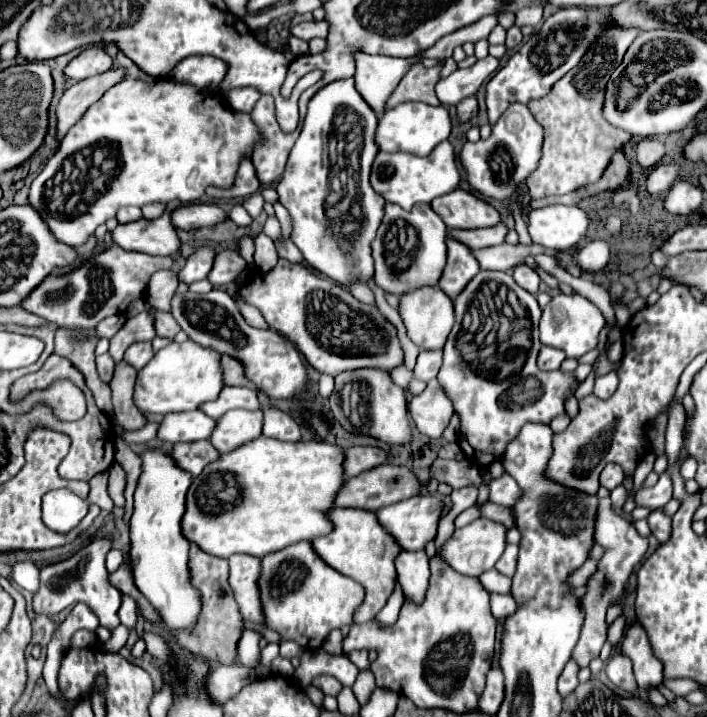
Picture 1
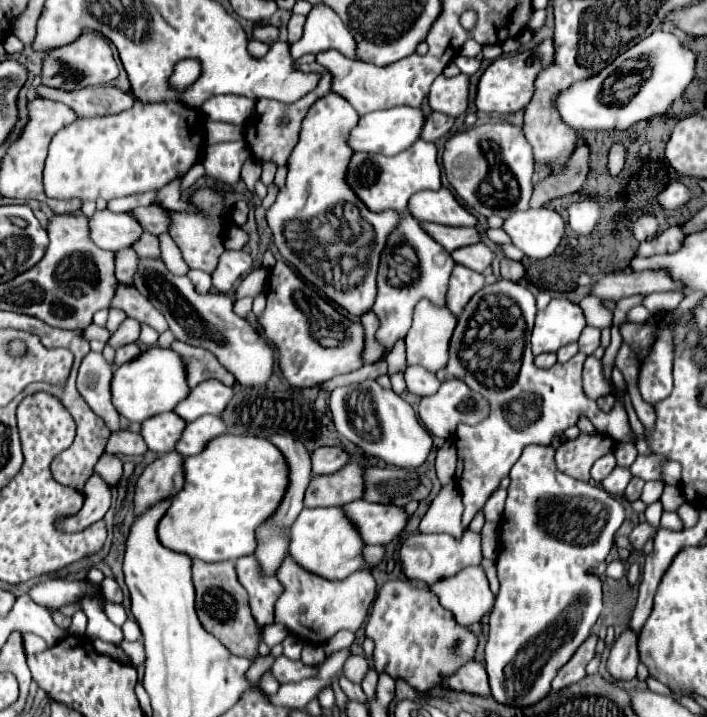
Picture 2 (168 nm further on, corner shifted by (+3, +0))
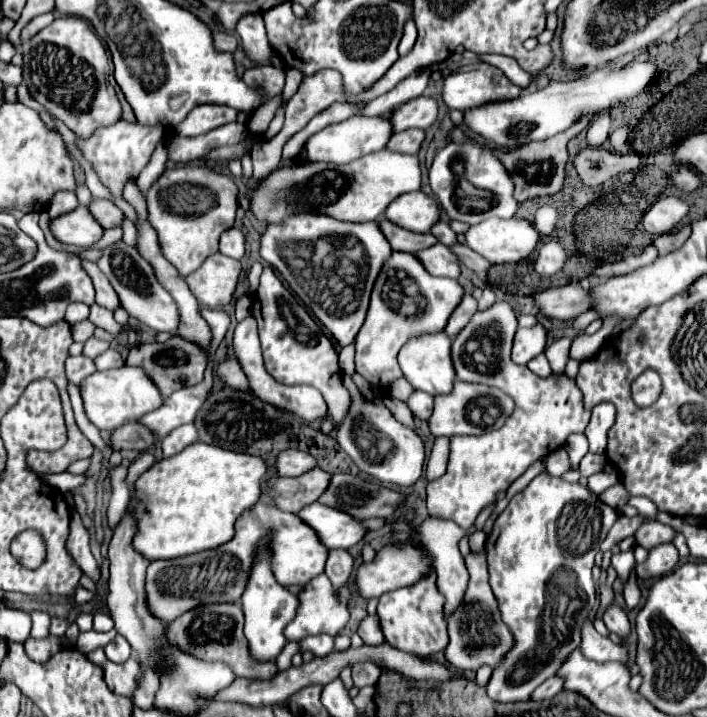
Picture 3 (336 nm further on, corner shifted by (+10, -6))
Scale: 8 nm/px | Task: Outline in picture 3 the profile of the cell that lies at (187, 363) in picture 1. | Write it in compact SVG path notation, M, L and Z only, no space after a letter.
M123 365L119 369L109 369L109 371L95 371L83 381L81 397L89 421L97 425L101 431L115 431L125 423L135 423L145 413L163 405L163 395L153 383L153 379L147 375L147 371L143 367L131 367L131 365Z

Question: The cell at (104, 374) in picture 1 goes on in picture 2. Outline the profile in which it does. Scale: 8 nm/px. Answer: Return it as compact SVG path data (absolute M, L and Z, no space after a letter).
M90 351L78 369L78 379L76 379L76 387L78 393L82 395L82 399L90 405L90 409L94 409L94 413L106 421L104 425L112 431L118 433L120 425L118 425L118 413L110 401L110 379L112 379L112 365L102 357L102 353L94 353Z

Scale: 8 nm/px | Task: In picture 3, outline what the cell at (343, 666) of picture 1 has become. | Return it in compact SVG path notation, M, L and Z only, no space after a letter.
M355 663L351 665L351 673L353 673L353 683L357 689L365 687L365 685L375 685L381 669L375 663Z

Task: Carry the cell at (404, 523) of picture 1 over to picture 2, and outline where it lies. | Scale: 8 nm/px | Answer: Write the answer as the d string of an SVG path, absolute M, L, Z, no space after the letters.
M352 501L352 505L342 505L346 517L356 525L362 541L366 545L386 545L404 529L408 517L404 509L396 505L378 505L366 501Z

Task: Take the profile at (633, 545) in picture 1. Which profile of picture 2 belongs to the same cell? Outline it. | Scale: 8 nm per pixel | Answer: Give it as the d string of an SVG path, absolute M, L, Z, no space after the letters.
M644 521L644 523L638 523L638 525L634 527L634 531L630 533L630 543L634 545L636 551L640 551L640 549L644 547L644 543L646 543L652 535L654 535L654 527L652 527L652 525L648 525L646 521Z

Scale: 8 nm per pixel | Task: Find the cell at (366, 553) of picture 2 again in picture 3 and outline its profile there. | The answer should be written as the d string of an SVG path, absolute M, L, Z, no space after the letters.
M329 551L325 573L329 575L335 587L347 583L353 575L353 569L355 569L355 557L349 551Z

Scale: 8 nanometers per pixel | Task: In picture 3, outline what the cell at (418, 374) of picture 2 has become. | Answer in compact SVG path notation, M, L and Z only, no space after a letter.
M413 391L411 397L407 399L407 405L413 411L413 415L417 415L421 419L429 419L429 415L433 411L433 397L427 395L425 391Z

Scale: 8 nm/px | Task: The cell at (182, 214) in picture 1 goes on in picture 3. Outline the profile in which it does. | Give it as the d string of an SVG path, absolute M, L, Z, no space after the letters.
M93 199L93 203L89 205L89 211L95 215L95 219L99 219L99 223L105 227L105 229L111 229L111 227L121 227L123 225L123 211L113 203L113 201L107 201L107 199Z

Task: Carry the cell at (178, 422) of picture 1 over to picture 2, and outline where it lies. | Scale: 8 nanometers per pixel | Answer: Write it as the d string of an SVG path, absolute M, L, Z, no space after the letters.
M160 413L142 423L140 435L150 451L168 453L176 449L176 443L184 431L186 423L176 413Z

